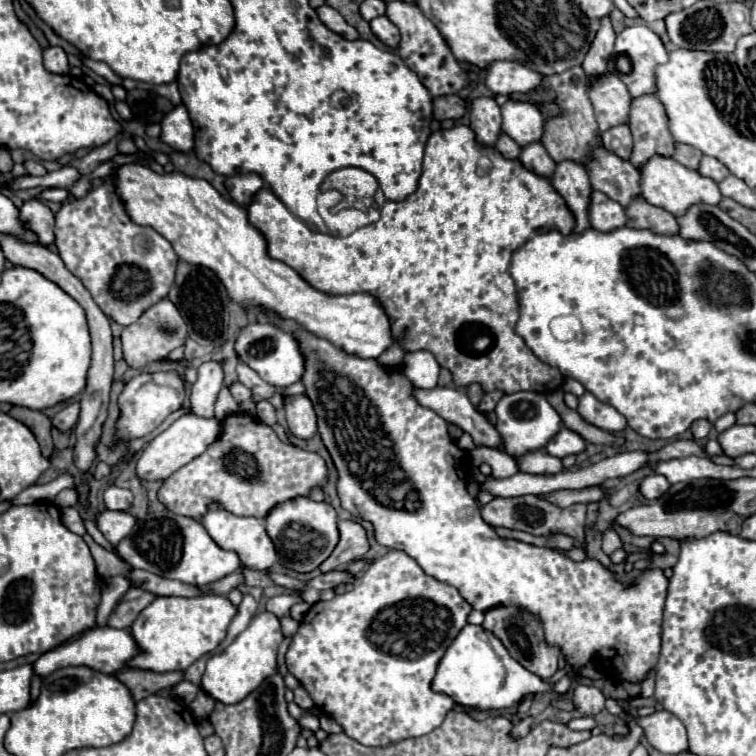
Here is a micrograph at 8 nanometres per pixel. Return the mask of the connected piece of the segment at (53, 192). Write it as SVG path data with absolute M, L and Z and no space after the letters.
M44 189L40 193L40 199L54 201L54 203L64 203L68 199L68 191L66 189Z

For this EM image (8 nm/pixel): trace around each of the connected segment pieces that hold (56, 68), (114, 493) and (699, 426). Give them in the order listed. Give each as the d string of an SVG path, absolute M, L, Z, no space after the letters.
M46 47L44 49L44 67L50 73L68 75L68 59L62 47Z
M110 485L104 491L104 505L106 505L106 509L112 509L112 511L128 511L130 509L130 503L132 503L132 493L128 489Z
M698 419L698 421L694 421L694 423L692 423L690 431L692 431L694 439L702 439L702 437L706 437L706 435L708 435L710 427L712 427L712 425L710 425L706 419Z

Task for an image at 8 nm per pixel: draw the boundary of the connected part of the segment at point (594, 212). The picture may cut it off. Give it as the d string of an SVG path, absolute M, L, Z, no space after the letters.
M592 191L588 221L598 231L612 231L626 225L626 213L618 201L612 201L608 195L600 191Z

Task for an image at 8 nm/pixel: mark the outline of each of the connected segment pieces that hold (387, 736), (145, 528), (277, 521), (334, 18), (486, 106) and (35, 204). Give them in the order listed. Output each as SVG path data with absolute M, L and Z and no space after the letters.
M388 551L384 557L380 557L380 559L376 559L376 561L372 561L368 565L368 569L354 581L350 591L346 591L342 595L336 595L332 601L318 601L318 603L314 603L310 607L310 611L300 621L300 627L298 627L296 635L292 637L292 641L288 645L286 665L288 665L288 671L308 691L308 695L314 701L314 705L322 713L332 717L336 723L340 723L344 727L344 733L350 735L352 739L356 739L358 743L370 745L370 747L384 747L384 745L390 745L390 743L396 743L396 741L402 741L402 739L408 739L408 737L422 737L422 735L430 733L432 729L440 727L444 717L446 717L446 713L454 707L454 699L452 697L448 697L446 693L432 691L430 685L432 685L432 677L436 673L438 661L442 659L442 655L446 653L450 643L456 639L456 635L462 631L462 627L468 623L468 613L470 611L472 611L470 603L466 603L466 599L454 587L450 587L446 583L440 583L434 577L426 575L418 567L418 563L410 555L406 555L404 551Z
M172 511L148 513L146 519L142 519L134 527L134 531L122 543L116 545L116 551L134 569L144 569L154 575L198 587L218 581L240 567L238 555L234 551L218 547L196 519L176 515Z
M298 497L290 503L280 503L274 507L274 511L266 517L266 531L276 547L280 565L296 573L316 571L332 555L340 539L334 507L326 501L316 503L308 497Z
M320 5L320 7L316 9L316 13L318 13L320 21L322 21L330 31L342 35L344 39L358 39L358 31L354 31L354 27L350 27L350 25L342 19L342 15L338 15L338 11L334 11L330 5Z
M476 97L470 105L470 127L482 145L494 145L500 135L500 107L494 97Z
M38 199L26 201L20 207L20 219L22 223L26 223L26 227L30 227L30 231L38 235L42 245L54 243L54 213L48 205Z

